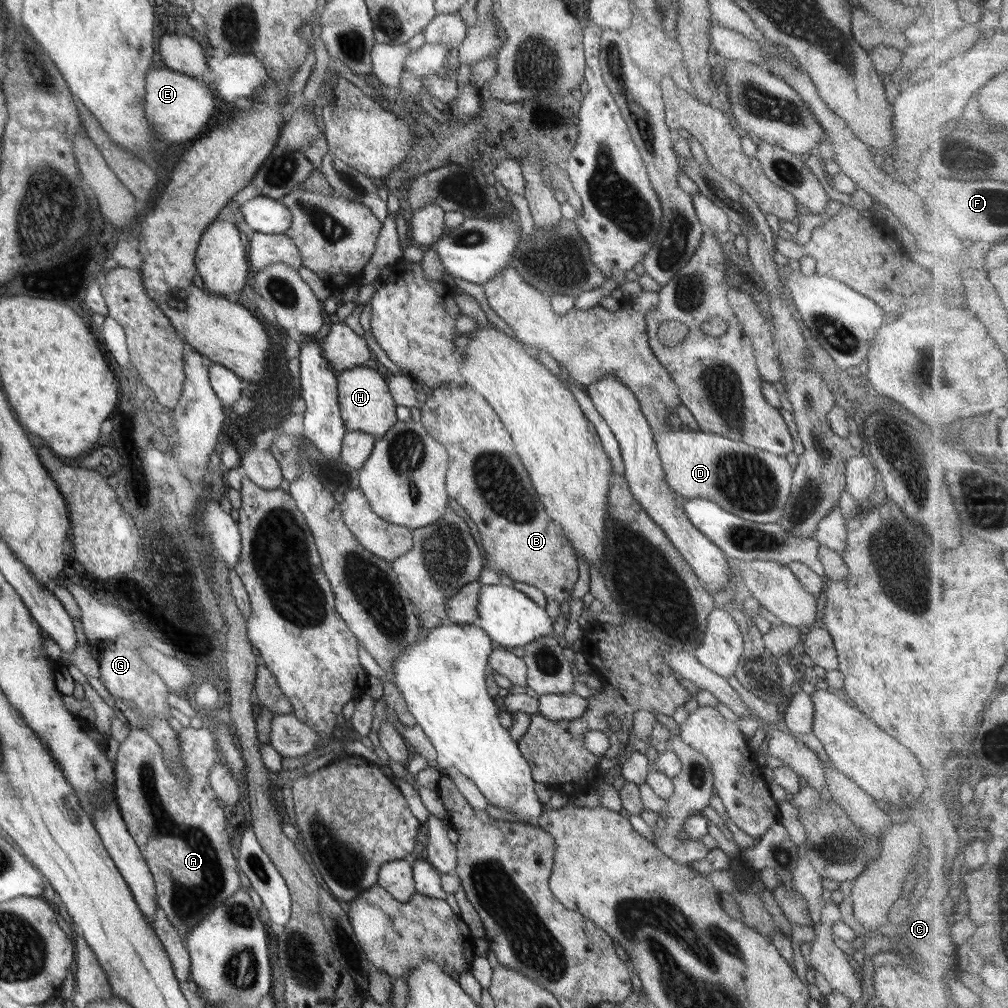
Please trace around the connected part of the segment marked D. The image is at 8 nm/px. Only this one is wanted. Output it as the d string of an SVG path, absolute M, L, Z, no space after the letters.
M701 431L653 432L668 488L682 500L703 498L746 521L776 523L790 496L792 470L785 457Z

